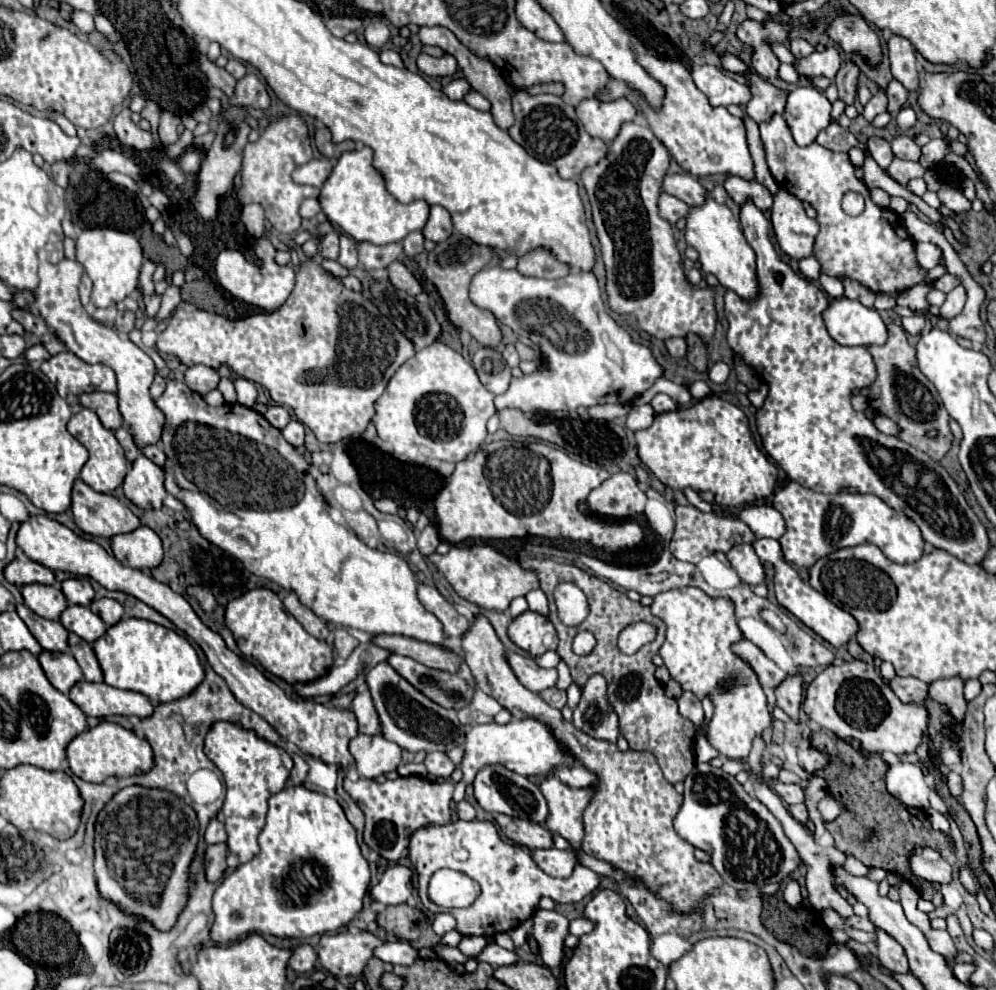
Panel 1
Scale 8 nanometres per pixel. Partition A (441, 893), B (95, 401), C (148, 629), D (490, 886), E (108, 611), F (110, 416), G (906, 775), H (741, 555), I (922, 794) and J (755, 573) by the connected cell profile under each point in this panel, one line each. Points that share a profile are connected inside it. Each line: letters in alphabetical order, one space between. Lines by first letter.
A
B F
C
D
E
G I
H J

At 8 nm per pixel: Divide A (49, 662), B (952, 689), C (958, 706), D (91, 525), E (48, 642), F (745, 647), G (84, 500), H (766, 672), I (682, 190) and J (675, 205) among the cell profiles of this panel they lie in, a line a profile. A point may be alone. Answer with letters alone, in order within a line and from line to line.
A
B C
D G
E
F H
I
J

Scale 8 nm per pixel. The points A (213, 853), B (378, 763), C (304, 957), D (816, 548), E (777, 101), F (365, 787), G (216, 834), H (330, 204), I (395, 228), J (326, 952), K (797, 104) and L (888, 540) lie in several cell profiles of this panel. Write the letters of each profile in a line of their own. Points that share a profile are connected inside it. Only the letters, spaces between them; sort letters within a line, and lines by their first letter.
A
B
C
D L
E
F
G
H I
J
K

